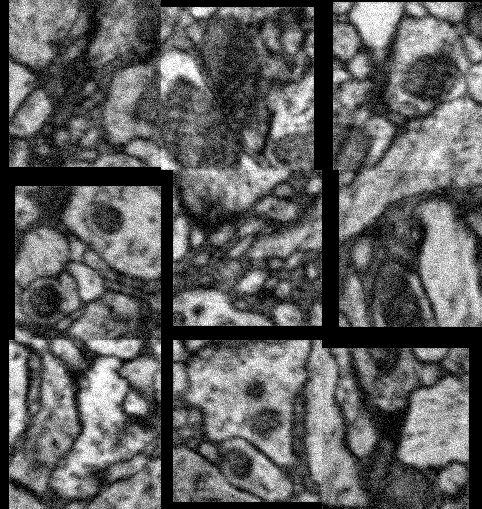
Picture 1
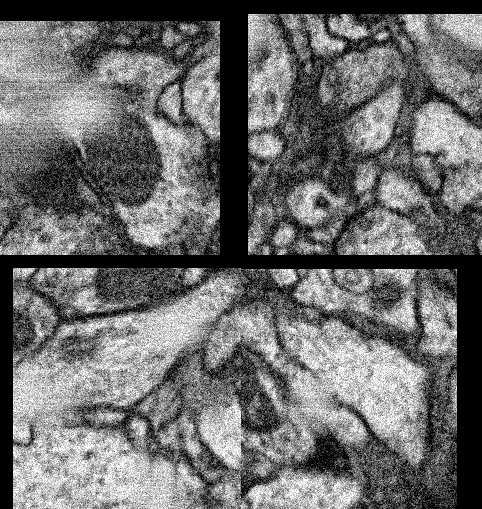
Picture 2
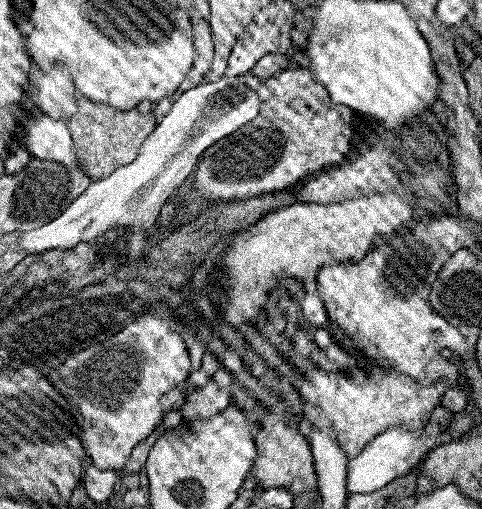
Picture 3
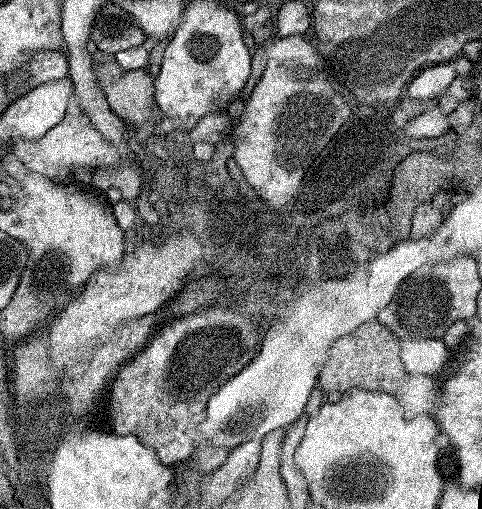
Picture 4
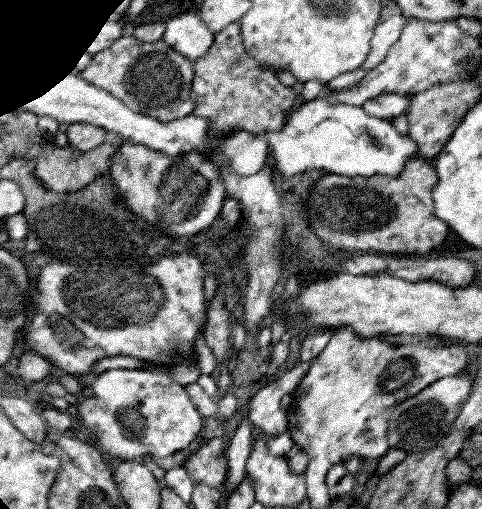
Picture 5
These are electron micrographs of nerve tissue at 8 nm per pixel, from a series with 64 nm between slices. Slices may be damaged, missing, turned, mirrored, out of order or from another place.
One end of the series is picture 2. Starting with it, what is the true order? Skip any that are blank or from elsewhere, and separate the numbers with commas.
2, 1, 5, 4, 3

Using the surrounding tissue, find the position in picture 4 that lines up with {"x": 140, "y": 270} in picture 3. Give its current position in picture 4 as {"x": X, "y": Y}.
{"x": 303, "y": 237}

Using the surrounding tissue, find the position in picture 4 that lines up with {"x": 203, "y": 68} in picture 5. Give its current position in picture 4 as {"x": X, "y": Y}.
{"x": 396, "y": 347}

